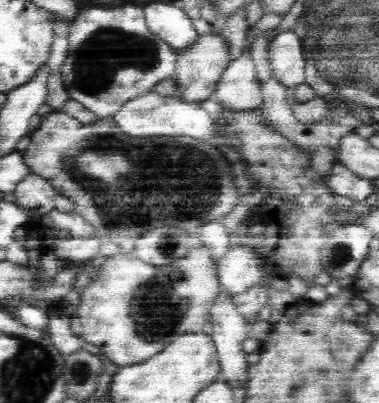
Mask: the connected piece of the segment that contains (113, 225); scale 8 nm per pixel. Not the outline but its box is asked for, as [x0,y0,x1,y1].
[23,111,236,242]

